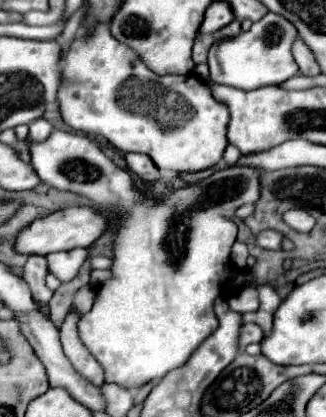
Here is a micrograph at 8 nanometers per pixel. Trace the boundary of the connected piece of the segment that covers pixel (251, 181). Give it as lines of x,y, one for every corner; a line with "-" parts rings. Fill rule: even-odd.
54,130
44,142
28,142
28,152
30,164
40,180
58,190
70,190
90,198
92,206
98,210
114,214
118,206
122,208
120,230
114,240
114,264
110,268
112,278
98,288
98,300
92,310
82,316
78,332
86,348
102,364
106,382
134,388
152,380
162,380
166,372
182,366
190,358
190,352
194,352
218,326
214,316
214,300
222,294
224,280
228,280
234,272
230,264
230,248
238,230
236,224
224,216
232,216
242,204
254,204
254,200
258,200
258,170
246,166
224,168
198,184
156,200
136,192
130,174
118,168
88,136
-
170,248
176,248
176,258

